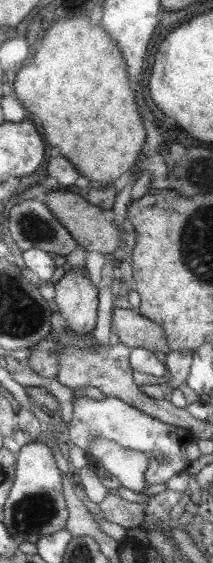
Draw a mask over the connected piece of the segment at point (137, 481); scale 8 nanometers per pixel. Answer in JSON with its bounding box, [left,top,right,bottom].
[87,437,151,493]

